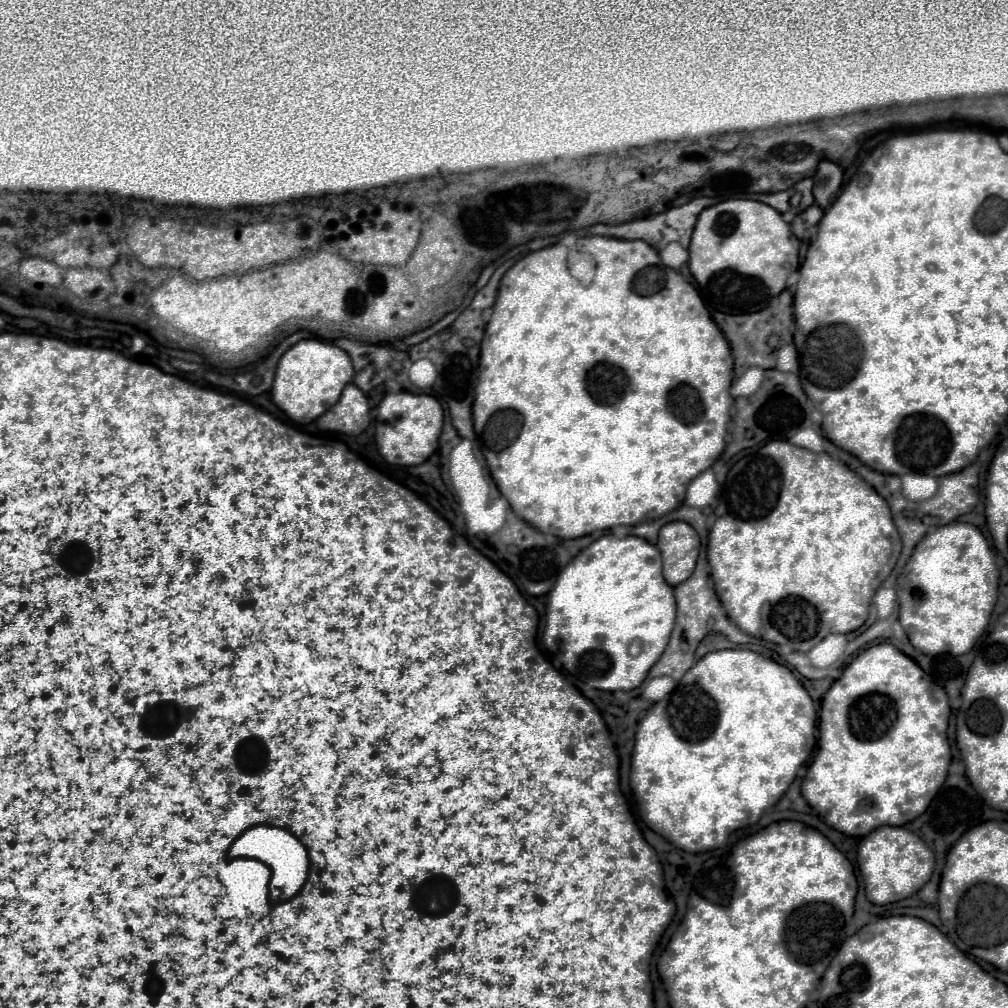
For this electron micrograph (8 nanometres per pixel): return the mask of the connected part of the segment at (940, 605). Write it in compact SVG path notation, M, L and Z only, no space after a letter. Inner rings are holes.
M954 522L938 528L932 534L926 534L914 548L904 572L898 576L896 592L900 600L900 624L908 632L908 638L916 650L930 656L958 656L970 652L988 626L998 594L998 568L988 540L976 526L966 522Z

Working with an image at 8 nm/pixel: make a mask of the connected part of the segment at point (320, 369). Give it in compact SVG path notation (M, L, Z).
M306 338L290 346L280 358L272 384L272 400L296 424L310 424L338 402L340 392L352 382L352 376L354 368L350 356L342 348Z

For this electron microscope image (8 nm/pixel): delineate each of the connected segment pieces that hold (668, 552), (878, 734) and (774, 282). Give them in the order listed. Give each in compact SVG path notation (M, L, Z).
M670 522L660 530L658 550L664 562L664 580L670 586L676 586L688 580L694 572L700 552L700 536L688 522Z
M888 642L866 648L846 666L842 678L836 680L822 698L822 712L820 712L818 720L818 754L812 760L812 764L808 766L808 774L802 782L802 796L828 826L836 828L838 832L850 834L850 836L866 836L868 832L872 832L878 826L904 826L904 824L912 822L916 816L920 816L928 808L928 804L932 802L940 791L940 786L946 780L948 764L952 760L952 752L950 752L950 744L948 744L948 736L946 736L948 718L950 718L950 706L948 706L948 696L946 696L944 688L938 686L910 656L902 654L898 648L894 648Z
M748 198L724 200L710 208L704 208L698 216L692 242L690 242L690 272L698 282L700 296L708 308L726 314L748 314L768 306L768 302L786 288L790 272L798 270L800 240L792 234L790 224L782 220L782 214L772 206Z

